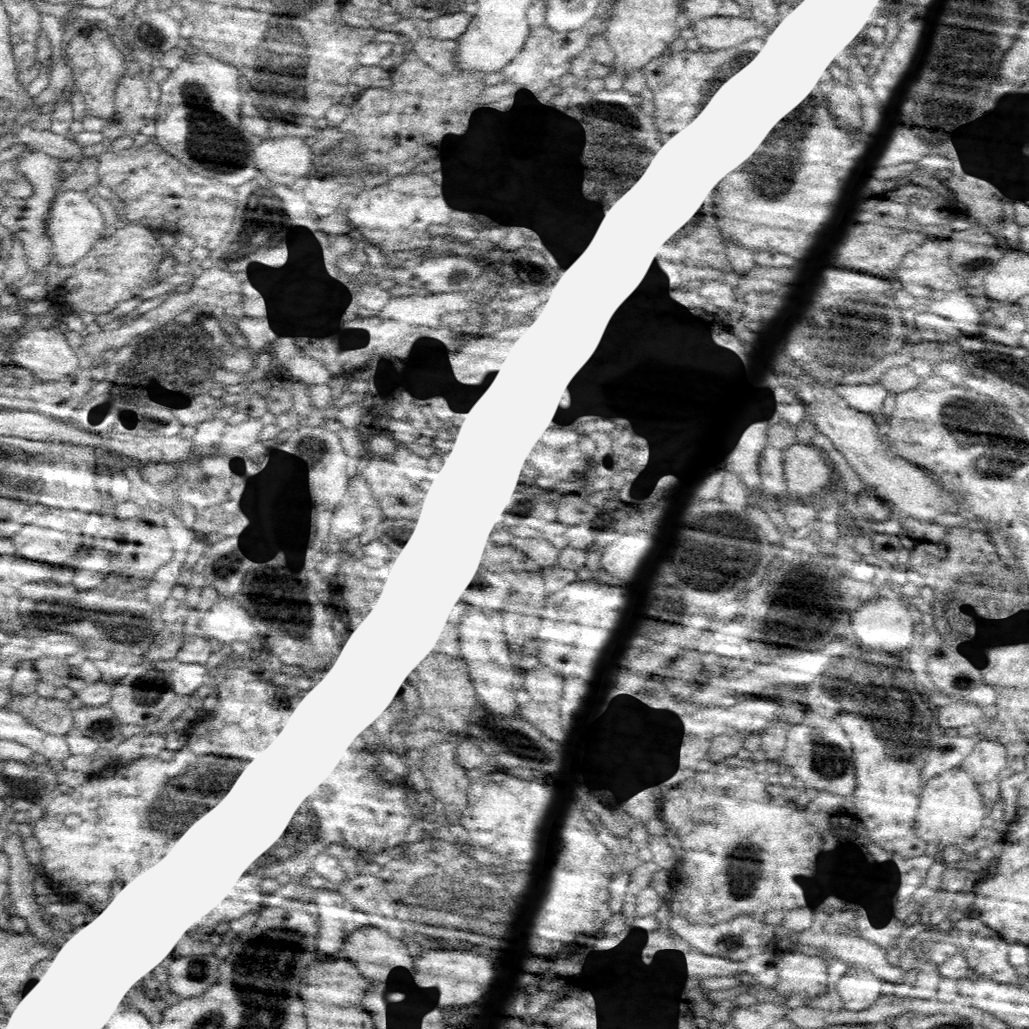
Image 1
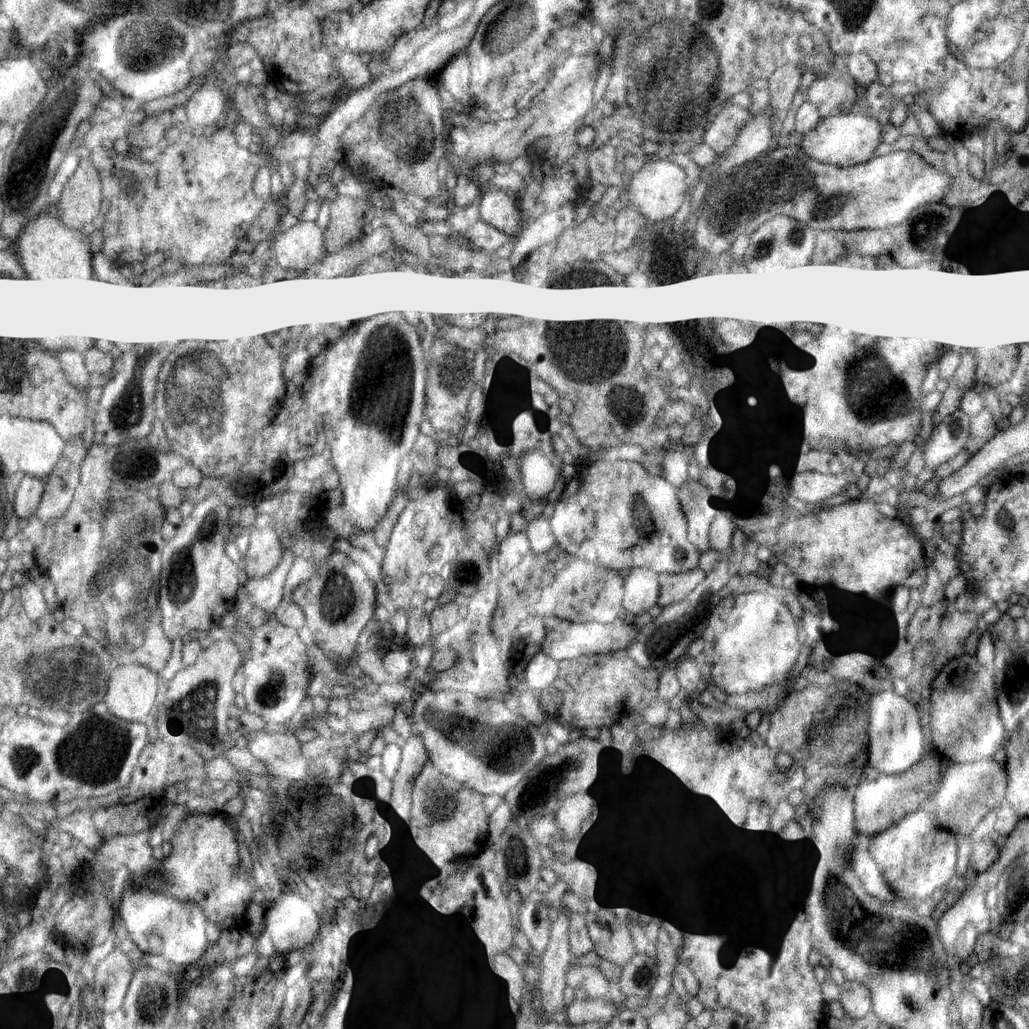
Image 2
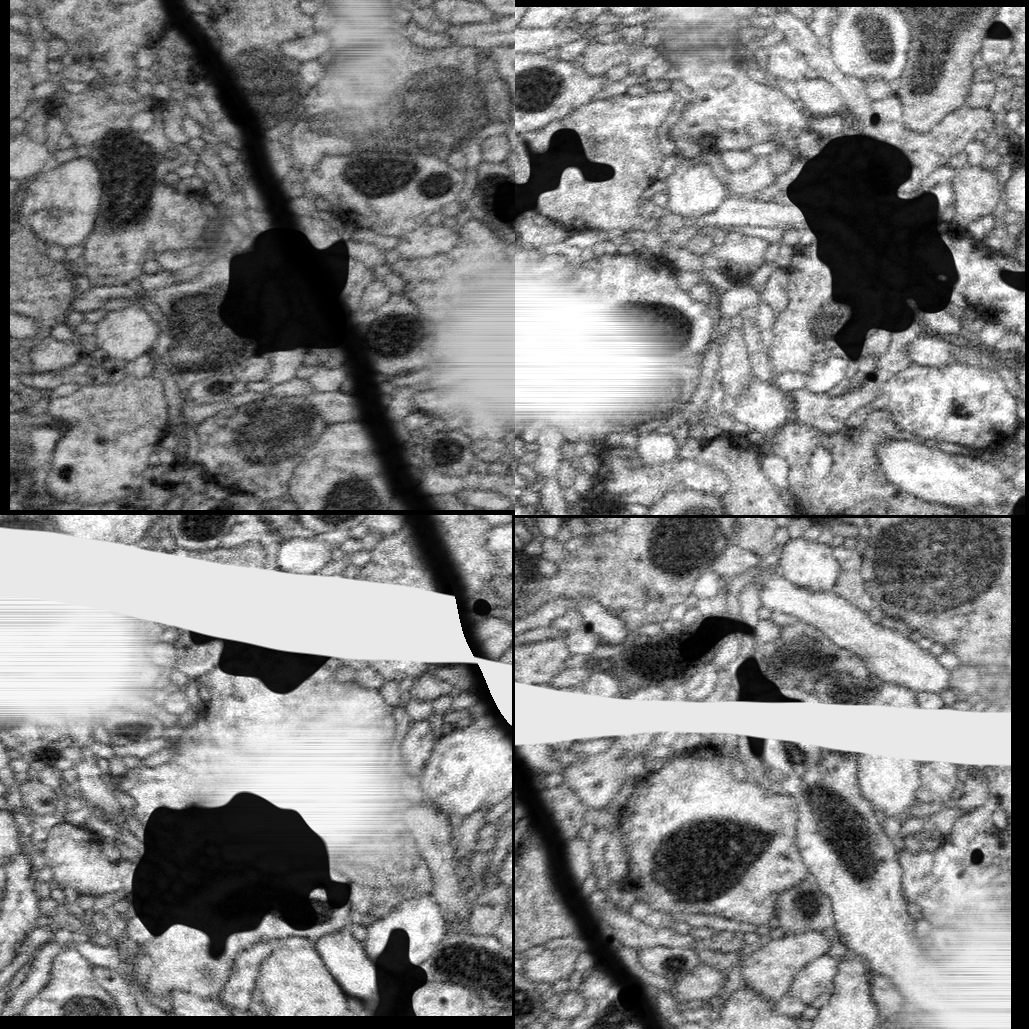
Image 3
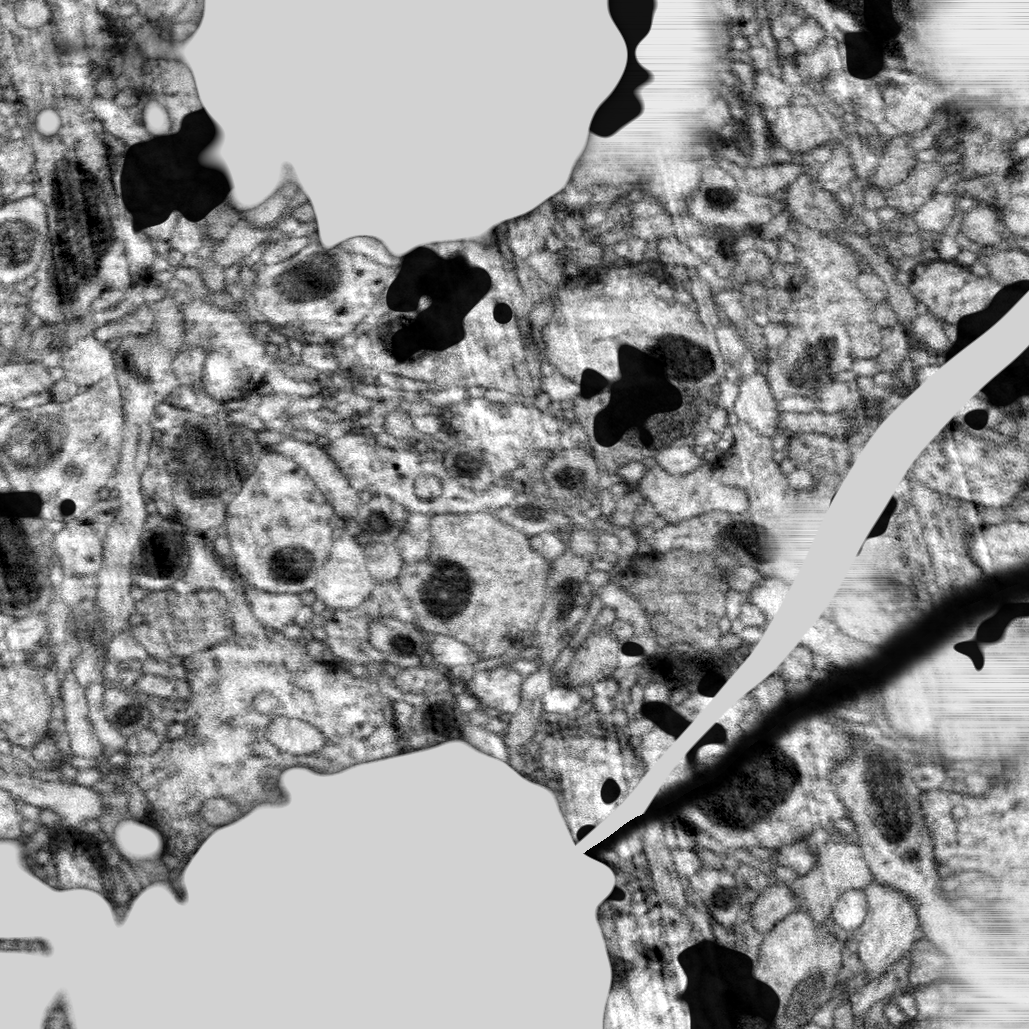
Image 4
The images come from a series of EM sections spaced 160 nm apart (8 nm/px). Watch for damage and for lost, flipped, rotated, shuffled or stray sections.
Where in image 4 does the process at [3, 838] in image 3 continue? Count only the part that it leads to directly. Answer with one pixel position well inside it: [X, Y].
[3, 817]

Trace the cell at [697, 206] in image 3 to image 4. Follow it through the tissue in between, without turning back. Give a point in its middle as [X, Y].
[673, 176]

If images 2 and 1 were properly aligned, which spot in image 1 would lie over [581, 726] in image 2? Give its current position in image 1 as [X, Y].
[330, 607]

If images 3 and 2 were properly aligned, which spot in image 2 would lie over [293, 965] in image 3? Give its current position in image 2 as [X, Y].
[890, 849]

